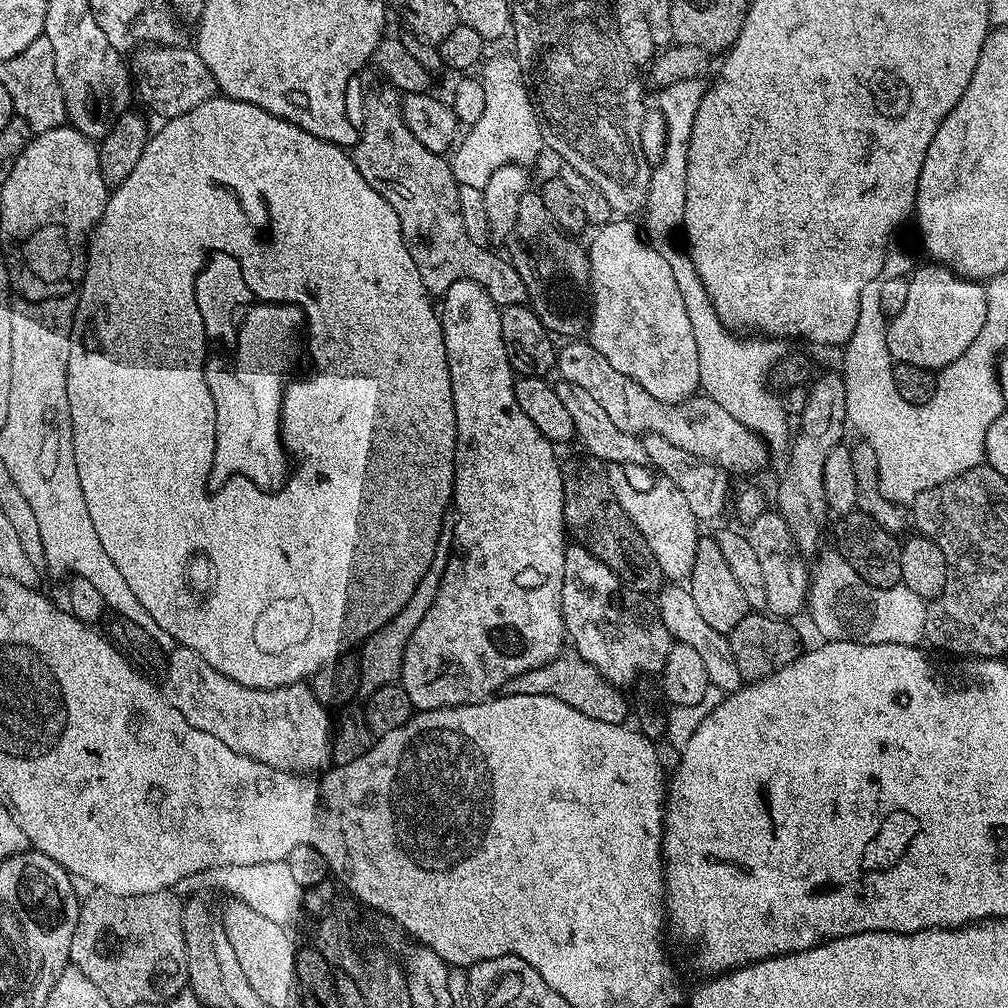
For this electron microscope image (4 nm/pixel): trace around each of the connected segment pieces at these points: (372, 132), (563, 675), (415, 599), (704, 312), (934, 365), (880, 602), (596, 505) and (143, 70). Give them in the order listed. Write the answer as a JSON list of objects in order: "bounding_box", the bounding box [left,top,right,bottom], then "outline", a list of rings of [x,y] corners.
[{"bounding_box":[350,86,528,306],"outline":[[[391,86],[384,88],[382,94],[376,95],[374,100],[369,102],[368,109],[364,112],[364,121],[362,119],[359,121],[360,141],[356,143],[355,148],[351,149],[350,155],[352,161],[358,166],[358,174],[362,174],[362,178],[366,178],[366,182],[370,182],[370,186],[374,186],[374,190],[378,190],[378,194],[382,194],[382,198],[386,198],[386,202],[390,202],[390,206],[394,206],[394,214],[398,214],[400,231],[404,233],[404,245],[410,250],[410,258],[414,258],[414,266],[418,266],[418,274],[422,274],[422,286],[426,286],[429,294],[443,294],[447,292],[450,286],[454,286],[454,282],[469,280],[478,286],[482,286],[486,290],[486,294],[490,294],[490,298],[497,306],[525,303],[528,300],[526,282],[522,282],[522,278],[518,274],[516,267],[512,265],[511,259],[505,258],[503,255],[501,255],[502,257],[495,256],[488,249],[488,246],[476,244],[466,234],[466,226],[462,222],[462,210],[460,209],[460,185],[456,183],[456,179],[452,173],[451,163],[441,153],[434,150],[426,150],[426,146],[422,146],[422,142],[418,142],[418,138],[414,138],[414,134],[410,134],[410,126],[404,121],[402,94],[397,88]]]},{"bounding_box":[506,654,630,724],"outline":[[[561,654],[542,668],[515,676],[506,688],[511,694],[546,694],[550,698],[558,698],[558,702],[566,702],[566,706],[582,710],[582,714],[589,718],[598,718],[598,722],[622,724],[630,716],[629,697],[624,697],[617,685],[611,684],[600,671],[575,654]]]},{"bounding_box":[359,510,456,694],"outline":[[[450,510],[444,516],[442,532],[439,534],[438,544],[435,547],[434,562],[430,562],[430,570],[426,570],[426,574],[422,576],[422,582],[418,582],[418,590],[414,590],[414,594],[410,596],[410,602],[406,602],[406,606],[398,614],[394,614],[394,618],[385,628],[379,628],[374,635],[359,645],[361,693],[371,694],[377,692],[382,686],[399,681],[406,646],[414,632],[418,630],[418,624],[422,622],[422,618],[426,618],[426,610],[430,610],[430,606],[434,606],[434,598],[440,589],[440,583],[448,565],[448,557],[452,554],[453,534],[456,526],[456,513]]]},{"bounding_box":[644,76,792,457],"outline":[[[705,76],[698,78],[682,78],[676,83],[661,89],[657,95],[655,102],[656,108],[665,118],[667,125],[667,141],[665,142],[665,151],[663,158],[656,164],[652,171],[650,190],[647,194],[647,202],[644,207],[644,215],[646,214],[647,235],[652,248],[661,254],[662,258],[669,263],[671,272],[673,273],[674,282],[677,283],[678,294],[681,295],[682,304],[686,309],[686,314],[689,315],[690,328],[693,331],[694,342],[697,343],[698,351],[698,374],[699,374],[699,389],[703,395],[708,396],[712,401],[716,402],[722,410],[729,411],[738,422],[750,429],[752,432],[758,433],[763,437],[765,444],[769,447],[769,451],[776,457],[787,457],[791,451],[792,441],[792,426],[789,426],[789,415],[783,407],[781,397],[775,392],[769,392],[771,372],[784,357],[787,356],[788,346],[787,341],[779,337],[761,337],[748,336],[736,338],[737,336],[731,329],[725,327],[718,318],[717,311],[714,310],[713,303],[710,302],[710,296],[707,294],[705,287],[702,286],[702,280],[698,278],[697,271],[694,270],[694,264],[681,247],[680,249],[674,244],[672,233],[679,231],[683,225],[685,204],[686,204],[686,165],[689,158],[690,134],[693,133],[694,115],[698,112],[698,106],[702,102],[702,98],[708,92],[709,79]]]},{"bounding_box":[887,262,986,370],"outline":[[[924,262],[908,276],[910,291],[902,310],[887,321],[888,349],[893,361],[939,370],[950,366],[978,338],[986,322],[984,284],[962,276],[935,262]]]},{"bounding_box":[806,551,929,646],"outline":[[[821,551],[819,555],[815,557],[816,568],[814,564],[814,571],[810,576],[810,583],[808,585],[808,599],[806,601],[807,615],[812,615],[812,624],[821,632],[825,641],[830,640],[853,640],[859,644],[911,644],[913,646],[919,645],[924,640],[924,627],[926,626],[926,614],[929,610],[929,605],[922,598],[918,598],[918,594],[914,594],[914,590],[908,590],[906,585],[899,583],[893,588],[884,589],[876,588],[874,585],[867,585],[858,575],[853,575],[852,569],[848,568],[847,564],[844,564],[843,560],[840,560],[839,556],[833,556]]]},{"bounding_box":[562,454,665,594],"outline":[[[581,454],[577,460],[564,460],[562,474],[562,490],[564,491],[564,527],[567,535],[575,543],[581,544],[598,562],[606,562],[610,570],[623,576],[632,587],[645,594],[659,593],[665,583],[662,570],[650,550],[646,546],[646,538],[630,522],[626,510],[614,498],[614,490],[610,490],[608,469],[602,460],[595,456]]]},{"bounding_box":[130,44,217,118],"outline":[[[171,44],[144,46],[131,57],[130,68],[134,73],[135,91],[139,99],[141,96],[160,118],[186,114],[186,110],[194,110],[194,106],[202,106],[202,102],[217,95],[216,79],[214,74],[210,74],[210,66],[202,62],[195,47],[184,47]]]}]

